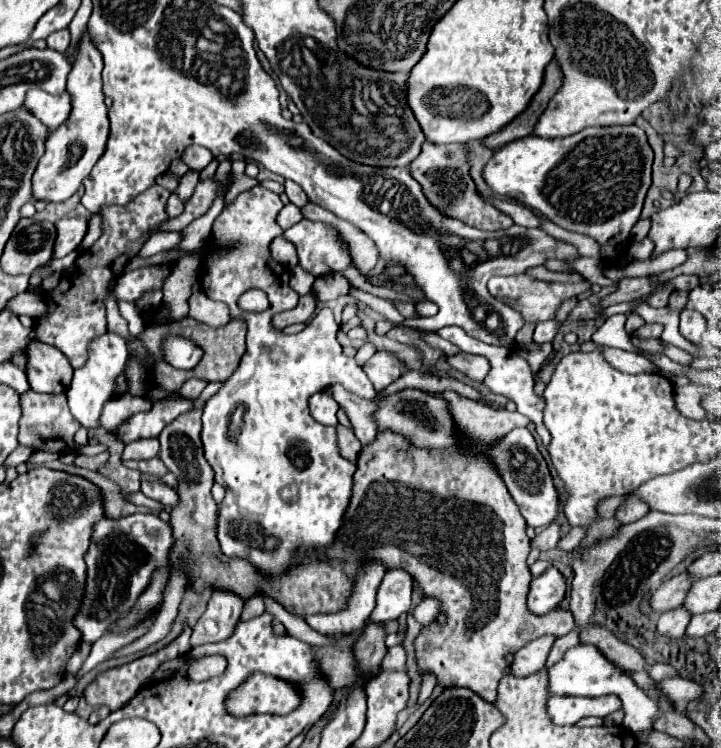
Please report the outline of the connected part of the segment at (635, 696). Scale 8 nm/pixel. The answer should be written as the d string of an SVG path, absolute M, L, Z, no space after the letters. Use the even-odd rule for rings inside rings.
M578 644L564 654L560 662L546 668L548 674L548 696L604 696L616 694L620 696L626 710L626 728L631 732L640 732L652 728L654 716L658 712L656 704L634 684L632 678L624 676L620 668L616 668L610 660L606 660L594 646Z

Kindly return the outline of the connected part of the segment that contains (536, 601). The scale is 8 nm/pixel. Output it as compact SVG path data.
M550 566L542 576L532 578L528 592L528 610L534 614L548 614L562 602L564 592L564 576L554 566Z

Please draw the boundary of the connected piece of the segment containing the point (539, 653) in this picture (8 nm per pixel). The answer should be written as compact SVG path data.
M542 636L542 638L532 640L530 644L526 644L522 650L518 650L514 654L514 662L510 664L512 676L526 678L534 672L540 672L546 664L546 656L548 656L554 640L556 640L554 636Z

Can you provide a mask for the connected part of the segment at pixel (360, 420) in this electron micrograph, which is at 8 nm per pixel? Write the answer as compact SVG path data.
M336 384L332 388L332 396L346 410L346 414L354 426L354 434L362 442L362 446L372 444L378 433L373 420L373 413L376 410L374 400L364 400L360 396L344 390L340 384Z

